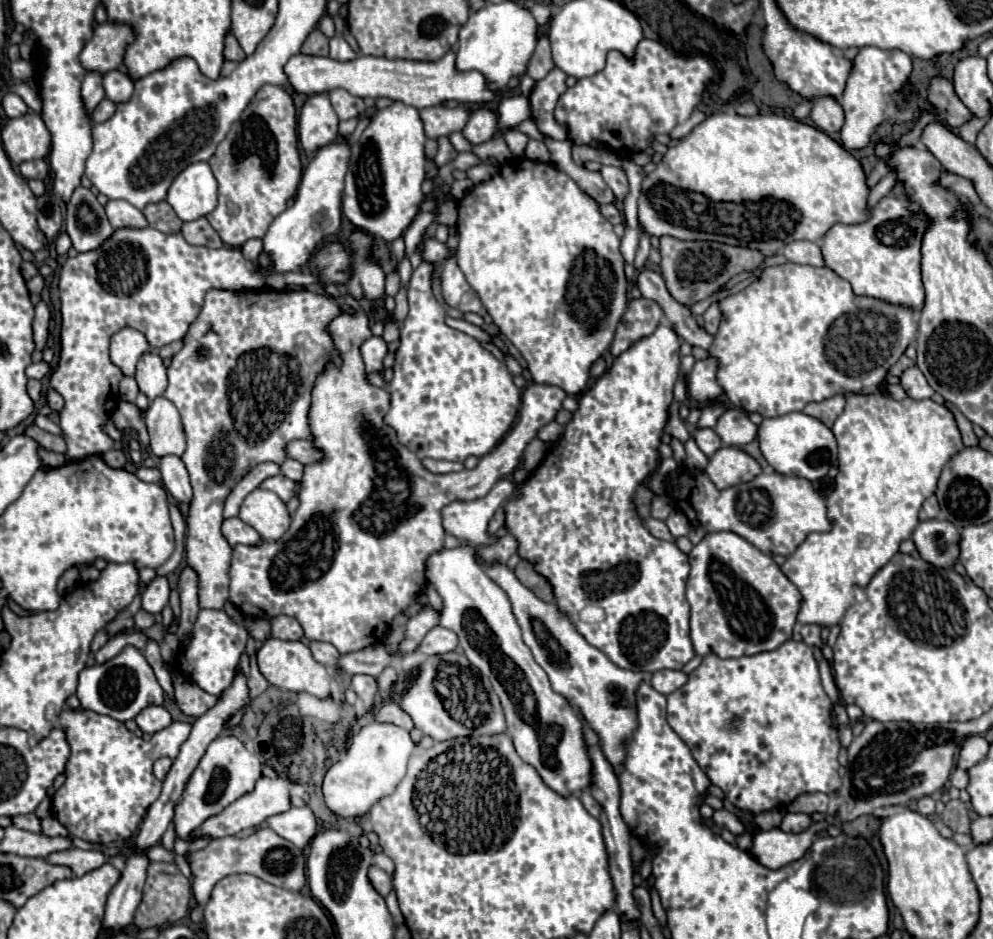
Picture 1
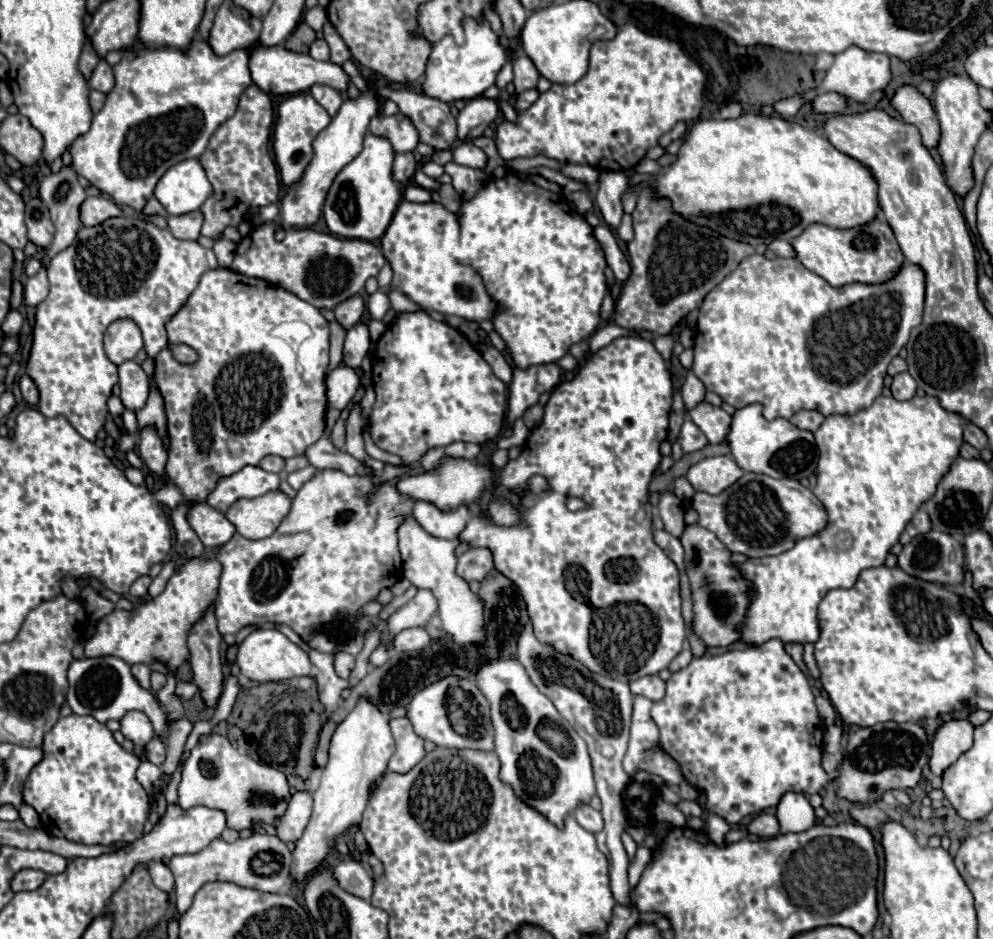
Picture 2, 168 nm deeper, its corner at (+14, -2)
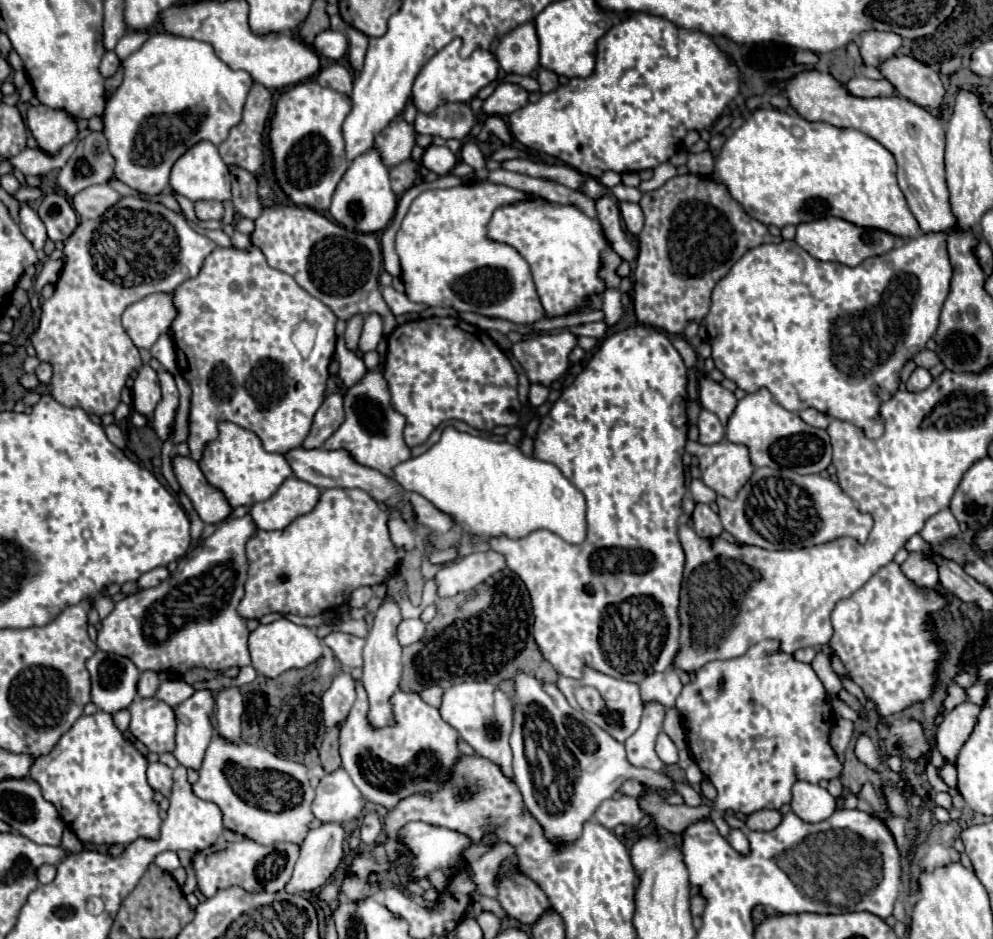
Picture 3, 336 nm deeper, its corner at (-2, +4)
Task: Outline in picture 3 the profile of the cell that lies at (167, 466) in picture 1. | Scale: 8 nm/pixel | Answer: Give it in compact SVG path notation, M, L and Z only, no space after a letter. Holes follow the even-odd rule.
M158 372L160 378L160 386L162 386L162 400L154 410L154 420L152 420L152 428L156 432L156 436L166 442L170 438L172 426L174 426L174 416L176 416L176 408L178 408L178 388L174 384L174 378L170 372Z

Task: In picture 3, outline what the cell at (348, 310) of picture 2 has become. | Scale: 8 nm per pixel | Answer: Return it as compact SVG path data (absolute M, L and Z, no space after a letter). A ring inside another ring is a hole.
M354 314L354 316L348 320L344 338L346 338L346 346L348 346L350 350L356 350L356 346L358 346L360 332L362 332L362 324L364 324L364 316L362 316L362 314Z

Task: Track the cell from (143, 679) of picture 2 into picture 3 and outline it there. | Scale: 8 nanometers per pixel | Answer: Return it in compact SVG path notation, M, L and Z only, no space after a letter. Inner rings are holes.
M146 670L146 672L142 672L140 682L138 682L138 694L140 694L140 696L144 696L144 698L156 696L158 686L160 686L158 672L154 672L154 670Z

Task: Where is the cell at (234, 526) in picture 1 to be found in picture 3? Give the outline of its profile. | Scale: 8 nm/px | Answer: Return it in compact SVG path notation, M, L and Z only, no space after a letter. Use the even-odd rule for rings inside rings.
M176 456L172 466L182 492L190 498L196 514L204 524L220 524L230 518L232 506L224 494L204 478L200 466L192 462L192 458Z

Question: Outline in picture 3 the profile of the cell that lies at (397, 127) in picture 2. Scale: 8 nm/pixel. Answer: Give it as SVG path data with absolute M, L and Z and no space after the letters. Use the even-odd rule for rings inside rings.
M402 116L398 120L392 120L378 136L374 148L380 150L384 162L388 166L396 166L410 158L410 152L416 144L416 132L414 124L406 122Z

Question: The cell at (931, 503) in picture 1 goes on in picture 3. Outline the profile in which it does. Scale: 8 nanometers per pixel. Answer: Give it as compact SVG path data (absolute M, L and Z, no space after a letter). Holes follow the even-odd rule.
M948 508L940 510L938 514L930 516L924 524L924 528L920 530L920 536L928 542L928 544L940 544L948 538L960 536L960 528L956 518L952 516L952 512Z

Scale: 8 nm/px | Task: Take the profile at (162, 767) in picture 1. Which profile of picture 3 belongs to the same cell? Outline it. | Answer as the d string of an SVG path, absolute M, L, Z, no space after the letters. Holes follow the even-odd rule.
M162 762L150 764L148 766L148 784L154 790L170 796L170 788L172 788L172 768L166 766L166 764L162 764Z

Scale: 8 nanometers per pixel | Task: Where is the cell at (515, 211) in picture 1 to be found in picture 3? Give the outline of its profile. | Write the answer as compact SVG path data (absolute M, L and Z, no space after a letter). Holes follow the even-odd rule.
M538 196L522 198L494 210L488 222L488 238L512 246L530 266L538 298L548 318L568 316L586 308L592 296L606 290L600 278L602 252L608 248L598 220L588 218L572 204L548 202Z

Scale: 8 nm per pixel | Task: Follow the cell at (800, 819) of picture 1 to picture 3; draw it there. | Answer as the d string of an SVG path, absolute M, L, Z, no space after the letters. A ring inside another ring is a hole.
M758 810L750 814L746 824L750 830L774 830L782 822L782 814L778 810Z

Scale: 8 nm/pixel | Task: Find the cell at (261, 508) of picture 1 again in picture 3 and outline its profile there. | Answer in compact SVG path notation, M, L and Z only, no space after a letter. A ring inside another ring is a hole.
M288 478L278 492L250 508L250 516L260 530L284 530L294 518L308 514L320 498L320 490L304 480Z

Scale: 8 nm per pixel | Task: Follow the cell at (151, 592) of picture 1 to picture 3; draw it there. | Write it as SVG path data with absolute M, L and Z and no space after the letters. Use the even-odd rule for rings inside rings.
M156 568L156 570L150 570L150 572L142 574L140 580L138 580L138 586L140 586L140 588L154 588L154 586L158 586L160 582L164 582L168 576L170 576L168 568Z

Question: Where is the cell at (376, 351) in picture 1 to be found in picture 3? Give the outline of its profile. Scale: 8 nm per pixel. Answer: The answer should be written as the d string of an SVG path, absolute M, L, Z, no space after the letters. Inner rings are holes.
M368 314L364 320L364 330L360 336L360 344L358 350L362 354L376 350L378 342L382 340L382 318L378 314Z

